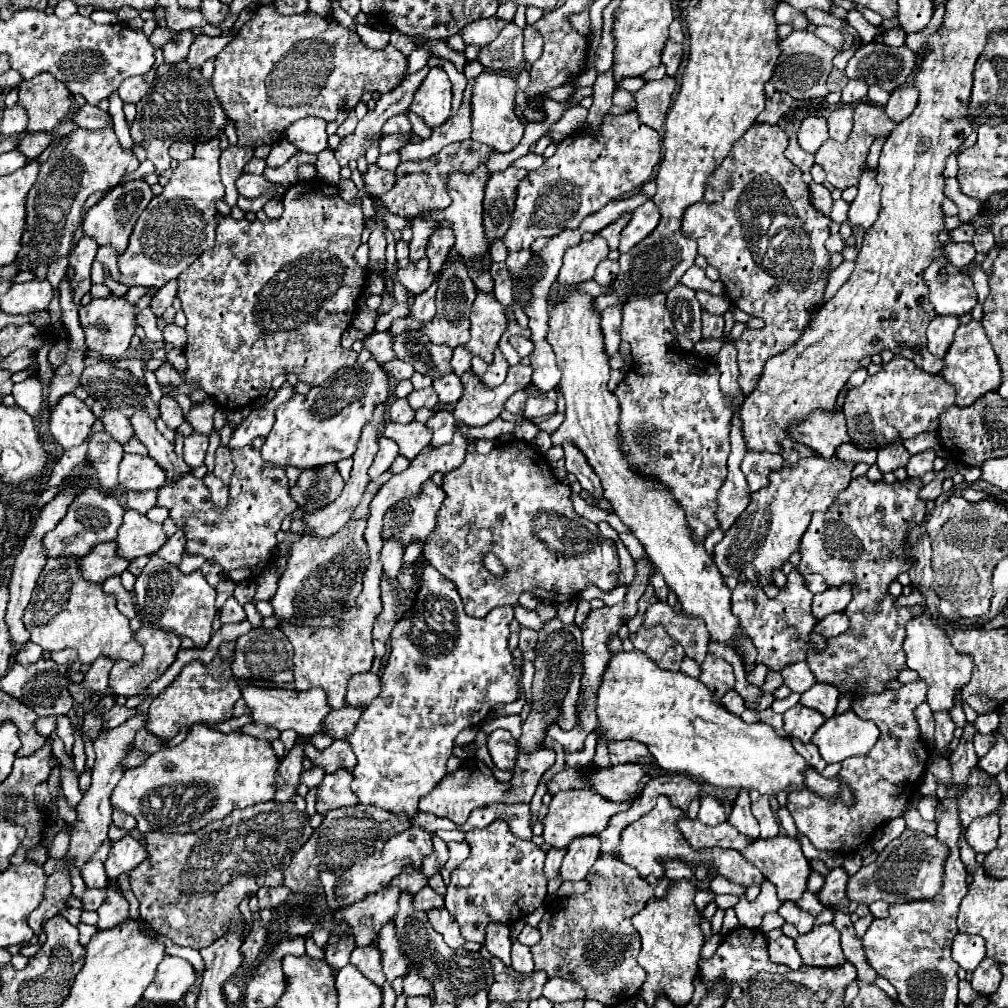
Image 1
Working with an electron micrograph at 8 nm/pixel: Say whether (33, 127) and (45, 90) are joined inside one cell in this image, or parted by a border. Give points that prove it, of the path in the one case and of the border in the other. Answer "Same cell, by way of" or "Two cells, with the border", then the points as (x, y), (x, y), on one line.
Same cell, by way of (35, 109)

